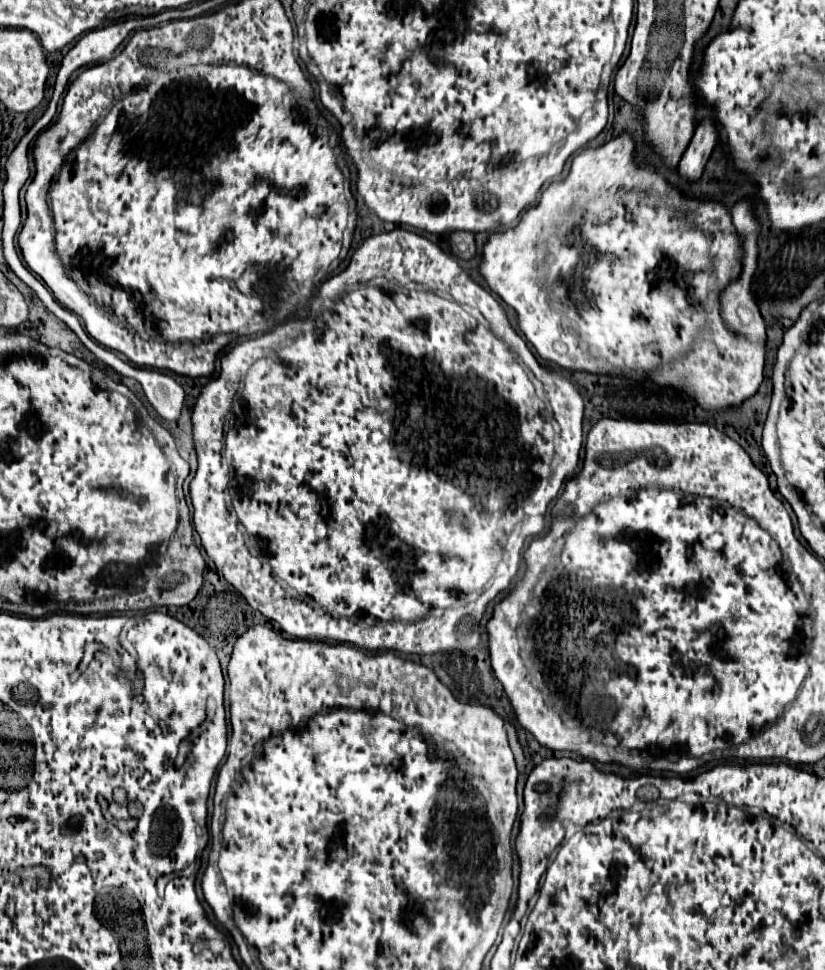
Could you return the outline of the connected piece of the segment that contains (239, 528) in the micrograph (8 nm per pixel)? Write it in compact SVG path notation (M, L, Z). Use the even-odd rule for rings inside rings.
M393 229L389 233L377 233L371 235L369 239L365 239L355 253L351 255L349 265L333 275L331 279L327 279L319 291L313 297L309 315L305 319L289 319L285 323L278 324L271 331L260 336L246 340L235 345L227 355L221 357L221 373L219 377L211 379L199 393L195 407L193 407L193 415L191 415L191 423L193 423L193 445L195 445L195 453L197 453L197 473L191 481L191 501L193 501L193 523L195 530L199 533L201 543L209 555L209 559L215 563L215 567L223 573L225 581L231 583L243 597L245 601L261 611L267 619L277 621L281 625L281 629L293 637L299 639L309 639L309 641L333 641L333 643L351 643L363 651L379 651L379 649L389 649L389 651L399 651L403 655L433 655L433 653L449 653L449 651L469 651L469 647L477 647L481 645L481 619L485 615L487 603L493 601L501 591L509 589L509 583L517 577L517 571L521 563L521 553L526 544L526 538L536 537L542 533L545 528L545 514L549 503L557 497L563 483L573 477L577 473L577 465L579 465L579 451L581 451L581 443L583 443L583 397L577 391L577 387L559 371L553 369L549 365L539 363L526 340L512 327L505 309L499 305L499 301L485 291L481 285L477 285L457 263L457 258L449 252L441 248L441 245L425 239L423 235L417 235L413 231L405 231L405 229ZM317 307L321 307L319 315L313 315L317 311ZM236 396L241 396L241 409L233 411L233 402Z

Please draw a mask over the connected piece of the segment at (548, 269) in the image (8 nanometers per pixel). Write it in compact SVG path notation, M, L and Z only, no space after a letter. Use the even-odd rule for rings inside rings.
M623 133L623 135L615 137L613 141L601 145L599 149L583 149L579 155L575 155L569 177L565 181L561 181L561 183L553 183L543 193L541 203L537 207L533 207L531 211L527 211L517 227L507 229L505 233L493 233L487 239L487 243L483 245L481 275L485 277L487 285L509 307L513 307L517 311L519 329L531 341L531 345L537 349L541 359L549 361L551 365L559 365L559 367L563 367L566 370L587 371L598 375L632 374L637 377L643 375L650 378L651 381L655 381L657 385L671 385L681 389L681 391L689 391L699 401L699 405L703 409L738 407L757 393L757 389L759 389L761 381L763 381L765 345L751 345L745 339L737 339L735 334L730 332L724 323L721 323L721 317L719 317L717 295L719 295L719 291L727 287L729 282L739 276L743 259L741 239L732 223L731 214L727 207L721 203L706 201L703 204L698 199L701 214L697 219L697 223L695 223L697 231L693 231L691 229L693 223L689 219L685 219L683 215L679 215L682 213L679 213L679 209L676 209L676 206L679 206L679 199L685 199L685 194L676 190L683 190L683 188L670 186L658 168L643 167L643 164L633 157L633 151L635 151L635 145L633 145L631 135Z

